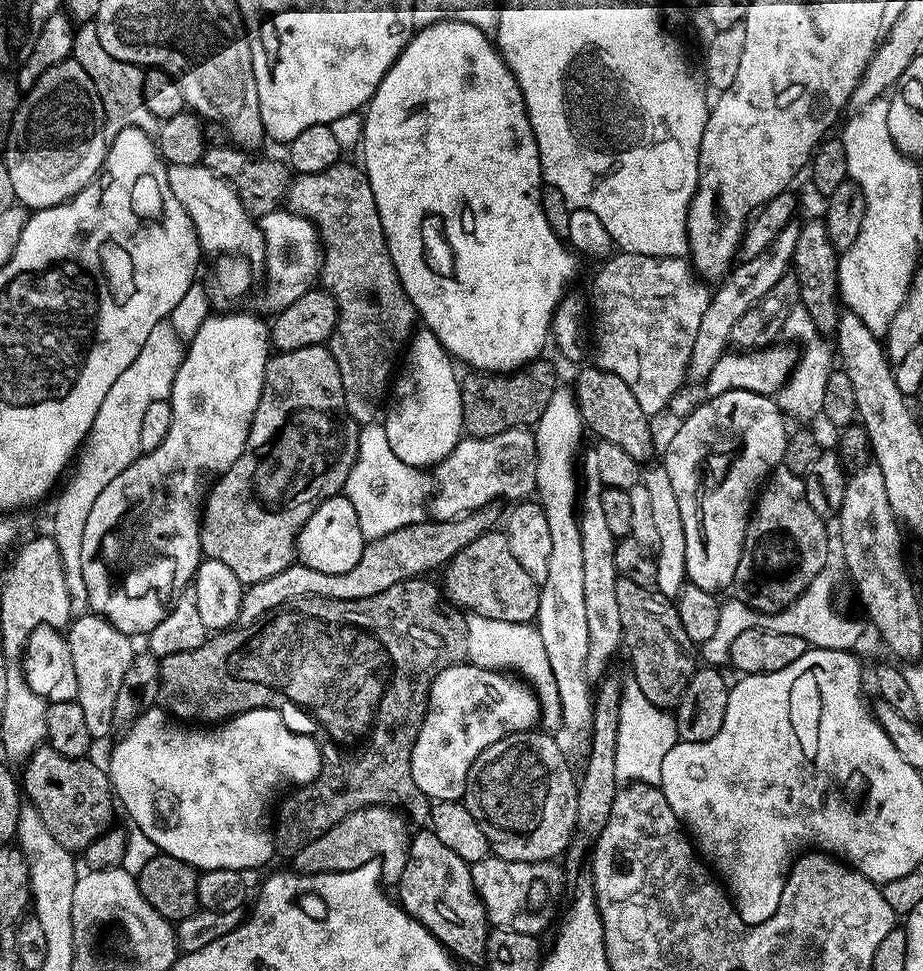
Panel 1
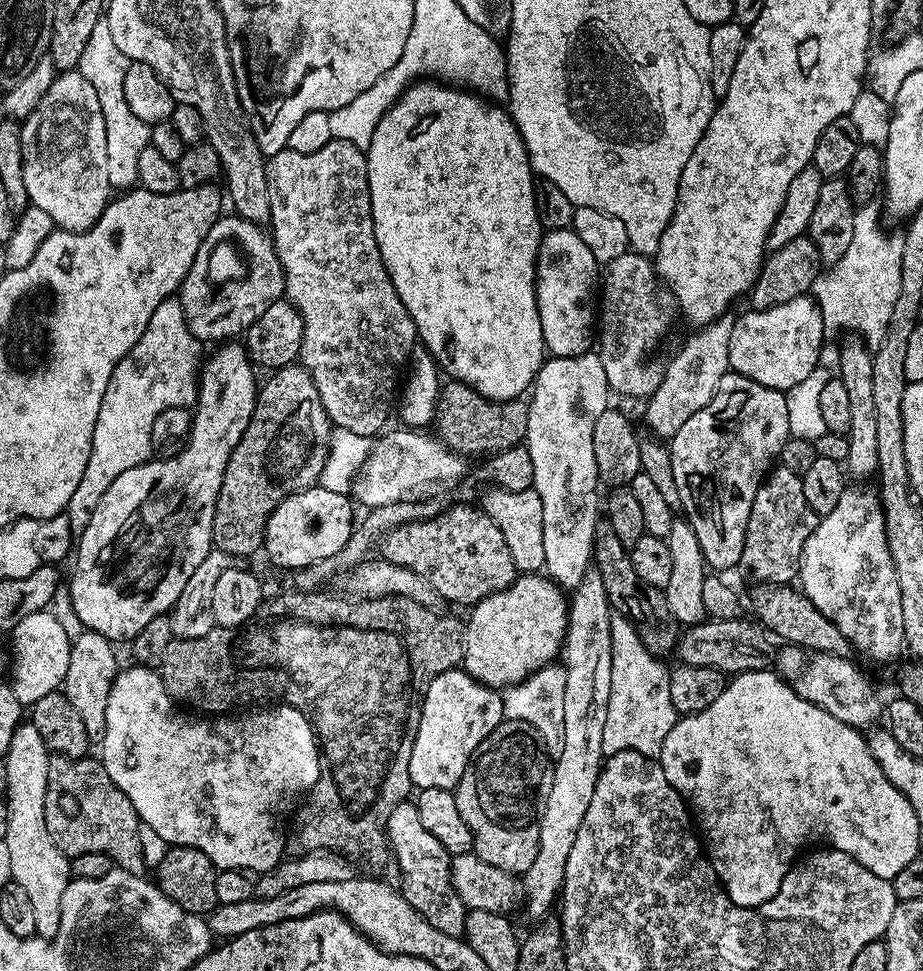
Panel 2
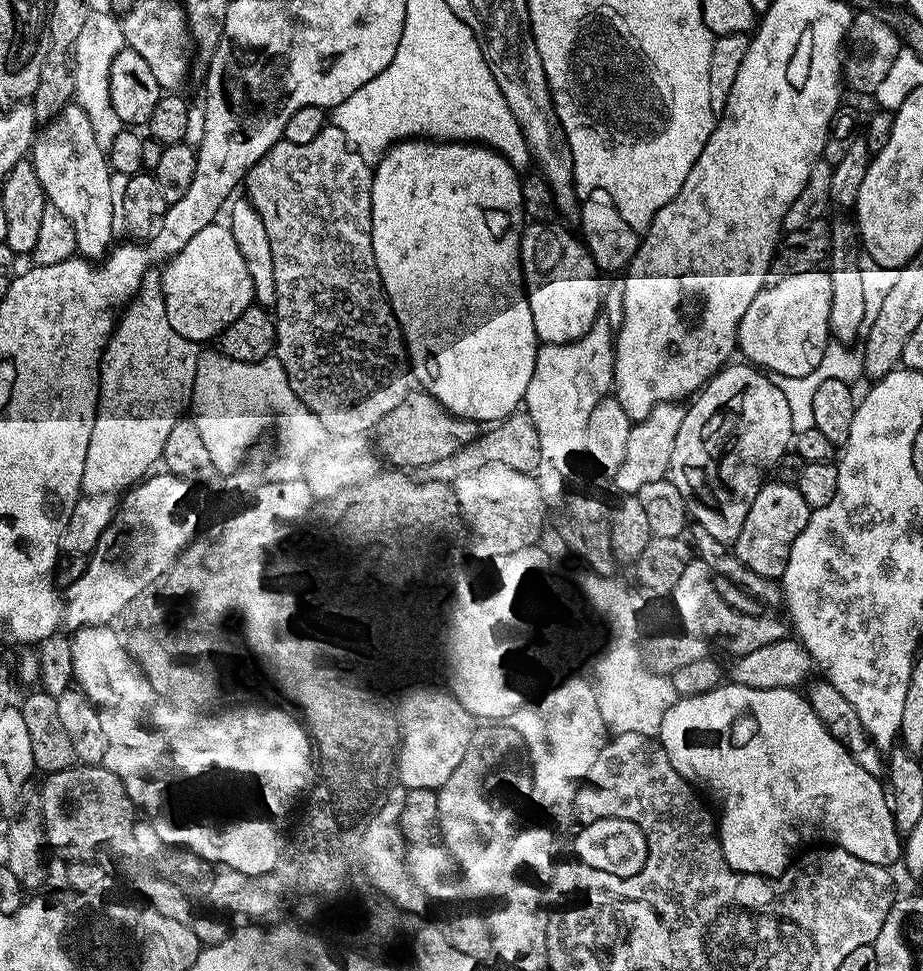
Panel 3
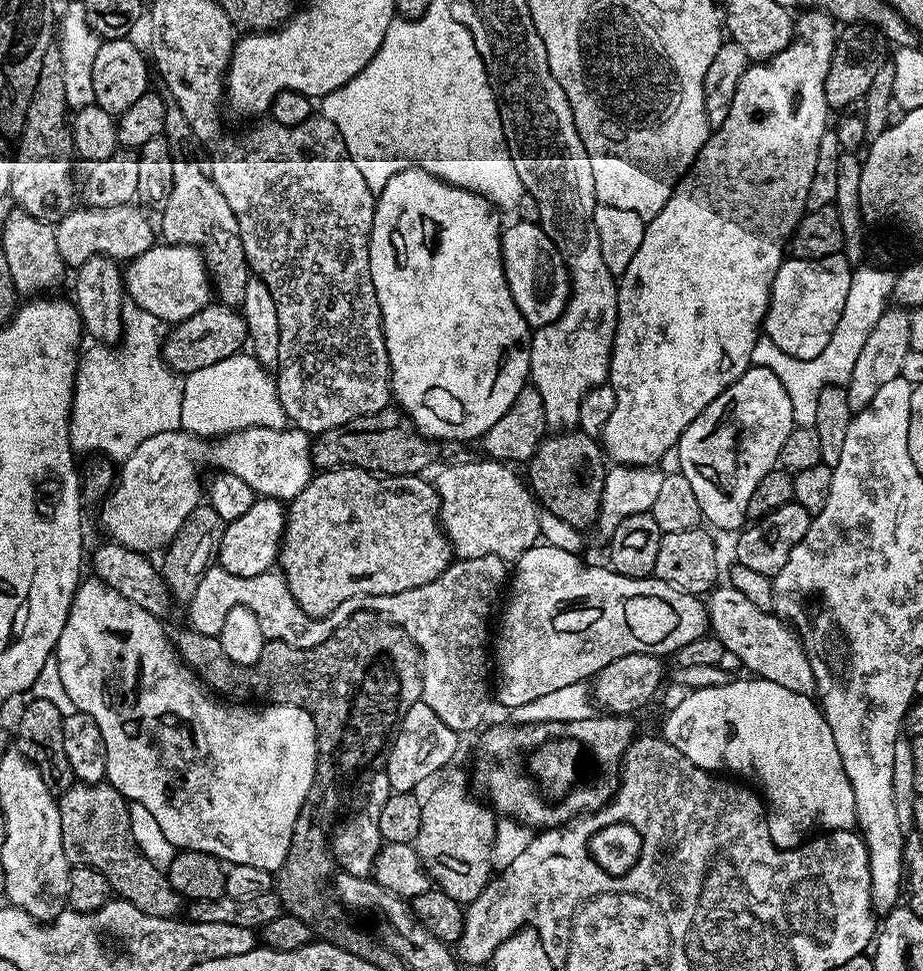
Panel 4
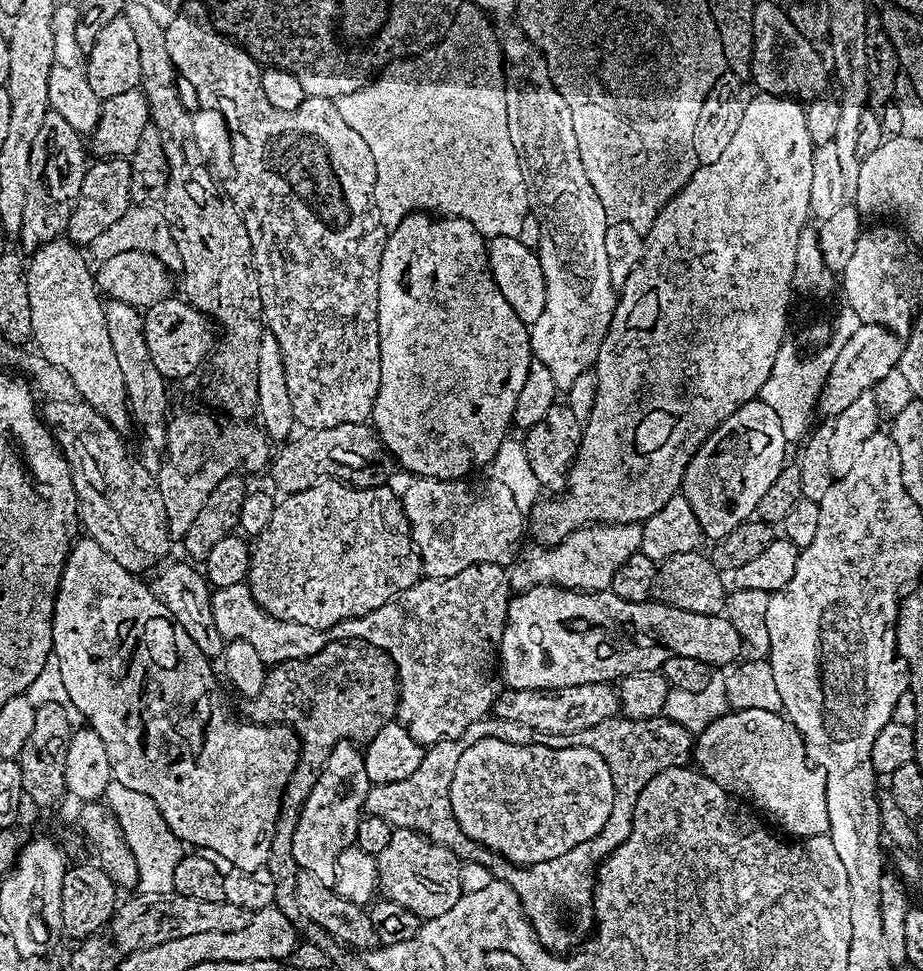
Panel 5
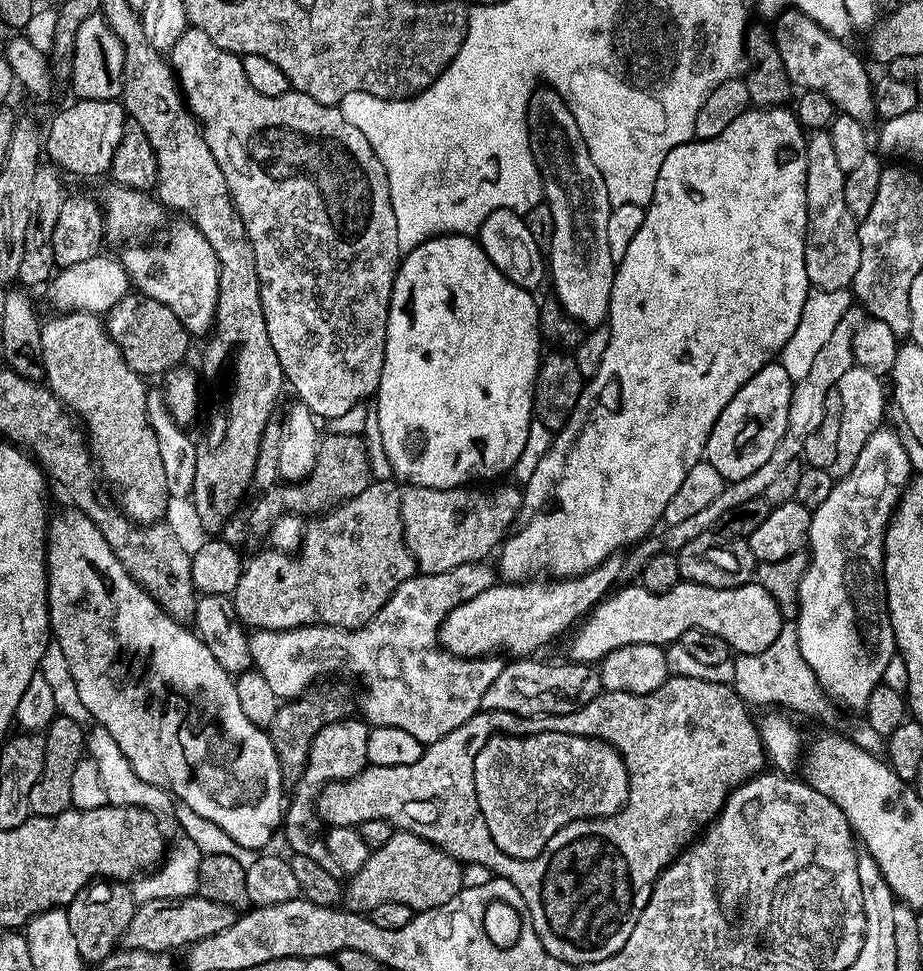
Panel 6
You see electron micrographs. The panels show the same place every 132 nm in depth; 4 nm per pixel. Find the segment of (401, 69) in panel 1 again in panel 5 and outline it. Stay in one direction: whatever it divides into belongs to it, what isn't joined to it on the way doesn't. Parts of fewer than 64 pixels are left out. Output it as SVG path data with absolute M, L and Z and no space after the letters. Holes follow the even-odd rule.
M413 210L407 216L402 218L402 222L398 222L389 231L388 241L384 244L382 250L382 262L378 270L378 338L380 339L380 365L382 366L382 378L380 379L380 389L378 390L378 398L376 404L372 407L371 419L374 421L374 427L380 434L384 445L388 447L388 451L404 468L409 468L410 471L416 472L417 477L437 476L440 479L464 478L469 475L471 468L480 468L483 464L488 464L496 456L496 451L501 451L502 445L505 443L506 437L510 432L512 424L512 415L514 414L514 406L518 402L518 394L522 390L522 382L526 382L526 374L528 373L528 365L533 363L534 351L532 341L530 339L529 325L525 324L521 319L519 311L513 308L512 301L504 296L501 285L496 283L496 277L492 275L492 269L488 267L488 245L486 243L485 233L480 232L469 220L461 220L459 218L441 218L436 214L429 214L424 210Z

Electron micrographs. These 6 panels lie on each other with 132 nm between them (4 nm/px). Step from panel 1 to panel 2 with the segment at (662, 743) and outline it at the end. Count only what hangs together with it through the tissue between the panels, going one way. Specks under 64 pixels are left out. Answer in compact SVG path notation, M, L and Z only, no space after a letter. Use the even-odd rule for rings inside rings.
M616 614L613 615L611 620L611 674L610 674L610 701L607 703L606 723L605 729L602 730L602 750L605 757L614 755L615 753L624 752L626 749L632 749L635 752L641 753L652 759L657 759L662 750L662 743L665 742L665 736L669 730L675 726L678 719L678 713L673 708L672 700L670 698L670 682L669 682L669 669L665 667L663 661L660 661L653 655L652 652L646 650L645 644L638 638L637 630L632 623L624 616Z

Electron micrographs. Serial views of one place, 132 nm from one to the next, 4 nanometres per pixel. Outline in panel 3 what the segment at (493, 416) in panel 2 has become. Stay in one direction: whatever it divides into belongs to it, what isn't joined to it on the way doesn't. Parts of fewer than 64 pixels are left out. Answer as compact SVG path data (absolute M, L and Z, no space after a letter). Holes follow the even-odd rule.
M416 390L409 391L408 396L406 398L402 398L402 403L399 406L394 406L394 410L390 410L390 414L386 414L386 418L382 418L382 422L378 422L374 429L374 437L376 436L376 442L374 442L374 448L377 453L385 461L387 459L390 463L389 465L395 466L400 470L418 470L422 466L430 466L430 462L439 462L441 458L450 458L450 454L458 454L458 450L464 446L470 446L472 442L477 440L479 436L481 436L482 428L477 421L474 420L459 420L454 414L450 414L447 410L441 406L440 403L436 399L434 399L427 390L420 390L420 392L416 392Z

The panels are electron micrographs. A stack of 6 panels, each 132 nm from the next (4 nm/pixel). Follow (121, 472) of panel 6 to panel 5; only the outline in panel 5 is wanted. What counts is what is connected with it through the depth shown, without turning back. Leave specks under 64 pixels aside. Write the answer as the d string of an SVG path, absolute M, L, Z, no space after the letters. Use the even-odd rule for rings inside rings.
M51 240L31 253L29 260L32 261L26 264L26 283L32 327L30 340L40 351L39 359L64 380L72 380L75 395L83 403L106 418L113 428L124 430L128 420L130 424L128 387L124 385L124 375L118 370L117 359L113 356L110 336L104 325L102 300L93 269L88 269L89 261L81 255L73 255L59 240Z

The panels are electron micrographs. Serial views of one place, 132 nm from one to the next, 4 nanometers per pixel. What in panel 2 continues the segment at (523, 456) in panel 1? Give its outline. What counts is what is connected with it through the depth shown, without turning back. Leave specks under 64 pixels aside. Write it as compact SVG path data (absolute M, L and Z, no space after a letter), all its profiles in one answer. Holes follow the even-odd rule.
M389 429L379 435L369 452L366 469L353 481L350 489L355 501L375 510L386 505L407 503L434 494L438 486L456 483L466 470L465 459L449 450L434 436L417 429Z

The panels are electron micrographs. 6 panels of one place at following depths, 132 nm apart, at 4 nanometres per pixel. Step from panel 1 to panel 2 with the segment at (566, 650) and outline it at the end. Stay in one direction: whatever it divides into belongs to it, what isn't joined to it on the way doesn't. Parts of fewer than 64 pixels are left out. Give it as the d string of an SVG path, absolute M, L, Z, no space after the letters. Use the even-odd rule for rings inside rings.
M589 350L583 352L581 356L552 356L545 359L544 365L538 370L535 380L532 381L530 389L530 397L527 401L528 405L528 434L526 437L526 447L530 454L530 462L534 462L534 478L532 479L532 487L536 489L538 498L542 498L542 547L546 549L546 558L544 559L543 571L546 573L549 580L559 584L565 590L577 588L582 582L582 574L586 574L586 570L592 564L592 543L596 537L596 525L598 517L596 511L601 511L602 496L596 493L596 488L600 484L598 476L598 467L594 458L594 424L598 420L598 416L606 411L610 406L610 389L606 382L606 370L602 370L602 362L599 355L595 351Z

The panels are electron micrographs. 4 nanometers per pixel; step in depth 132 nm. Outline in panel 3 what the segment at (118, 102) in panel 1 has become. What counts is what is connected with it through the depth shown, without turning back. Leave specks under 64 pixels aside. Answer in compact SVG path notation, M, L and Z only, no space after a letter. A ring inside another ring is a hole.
M91 9L86 18L82 32L78 34L75 46L76 68L74 102L86 110L86 116L93 127L94 138L100 150L107 153L113 145L114 138L124 130L124 125L115 113L110 102L109 76L113 60L126 45L124 42L123 23L108 10Z

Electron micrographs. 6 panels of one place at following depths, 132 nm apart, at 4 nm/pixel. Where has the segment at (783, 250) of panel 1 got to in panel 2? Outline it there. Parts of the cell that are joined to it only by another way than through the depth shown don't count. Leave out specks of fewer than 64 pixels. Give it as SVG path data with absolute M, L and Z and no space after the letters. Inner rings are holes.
M725 314L711 324L697 327L693 331L696 333L673 354L672 361L663 367L662 382L658 390L647 397L645 404L648 405L644 408L644 420L653 437L664 442L671 441L686 421L694 418L694 414L698 414L698 410L702 410L702 406L714 398L718 382L722 382L724 375L730 371L730 332L736 319L735 315Z

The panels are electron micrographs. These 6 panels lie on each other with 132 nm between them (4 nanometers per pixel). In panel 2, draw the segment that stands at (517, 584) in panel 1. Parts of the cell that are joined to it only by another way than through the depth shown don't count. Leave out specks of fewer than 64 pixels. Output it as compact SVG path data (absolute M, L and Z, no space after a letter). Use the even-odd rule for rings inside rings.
M456 504L429 520L417 518L391 528L383 533L378 552L383 559L420 575L441 601L449 600L452 604L474 605L490 594L509 588L518 575L502 530L498 530L483 507L471 508L468 504Z

